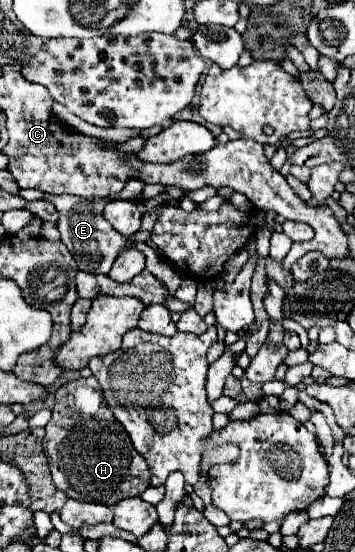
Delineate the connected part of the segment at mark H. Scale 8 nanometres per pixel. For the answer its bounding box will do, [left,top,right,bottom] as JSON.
[43,377,151,505]

